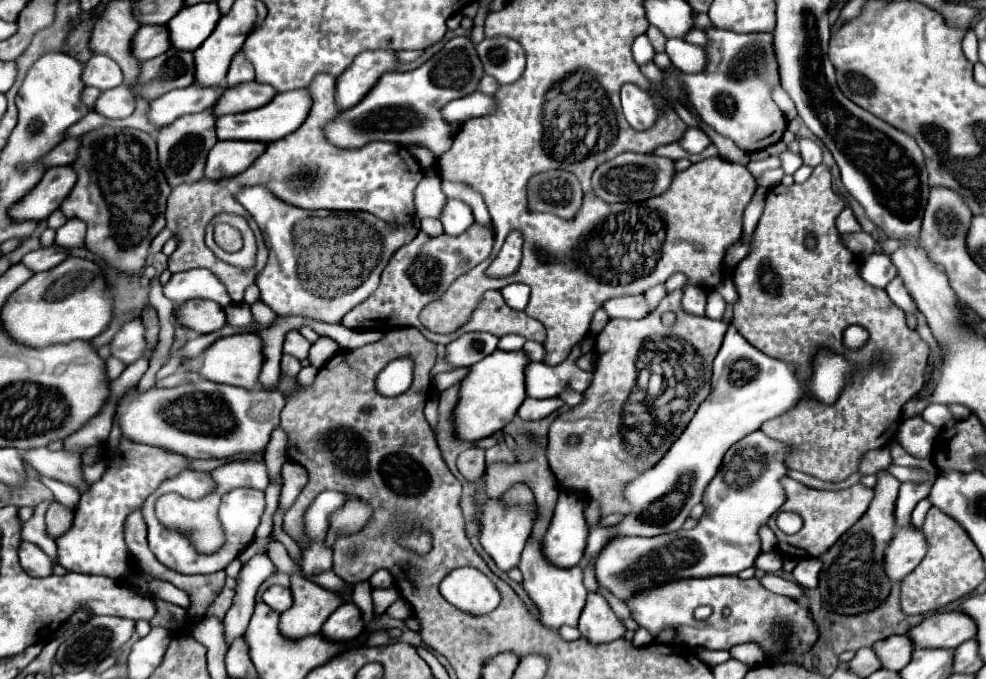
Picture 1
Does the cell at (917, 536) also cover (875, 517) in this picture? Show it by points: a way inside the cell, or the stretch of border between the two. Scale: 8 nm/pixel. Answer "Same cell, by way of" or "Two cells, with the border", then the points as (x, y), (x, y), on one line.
Two cells, with the border (894, 583), (886, 576), (886, 573), (883, 571), (883, 559), (885, 547), (889, 544), (889, 541), (891, 541), (891, 539), (894, 537), (895, 530)

